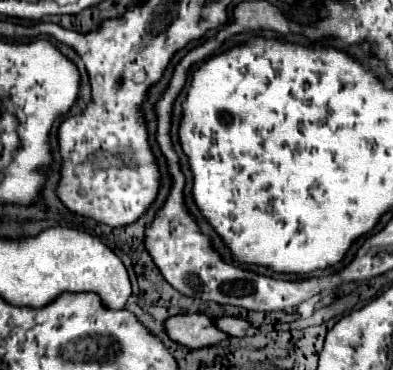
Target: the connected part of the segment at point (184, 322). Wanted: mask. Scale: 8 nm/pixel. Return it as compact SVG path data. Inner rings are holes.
M182 314L182 316L172 316L166 320L166 330L172 340L178 344L184 344L188 348L204 348L204 346L214 346L228 338L210 316L202 314Z

